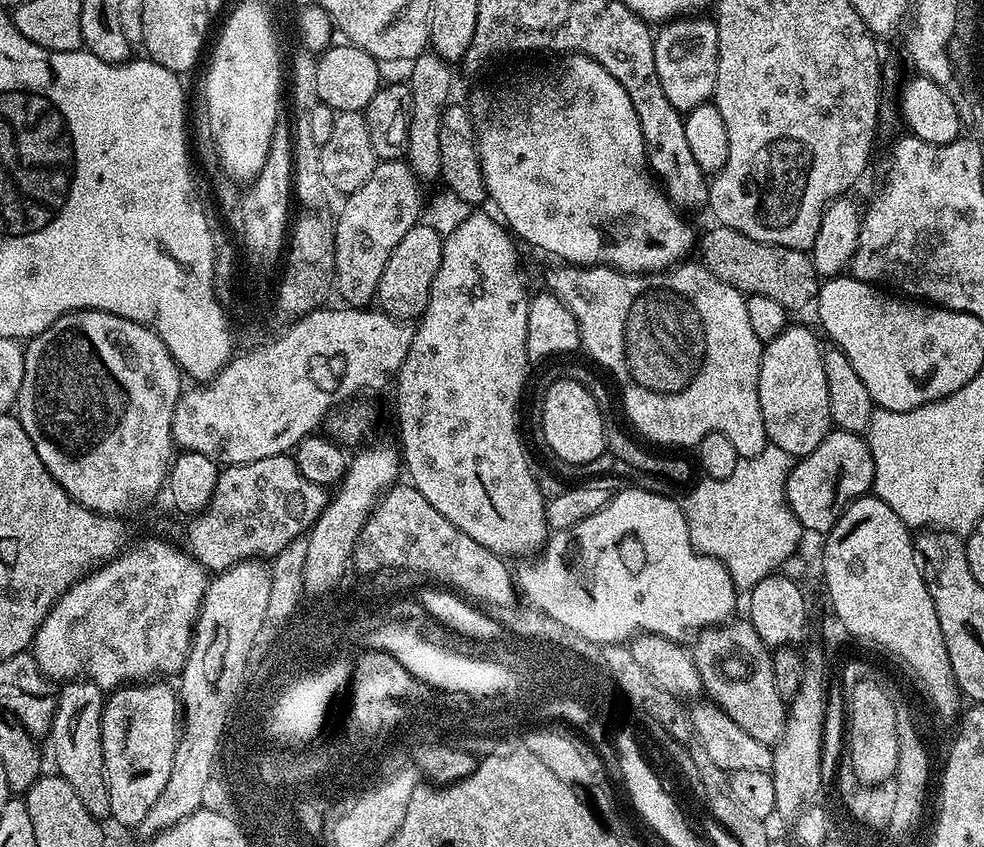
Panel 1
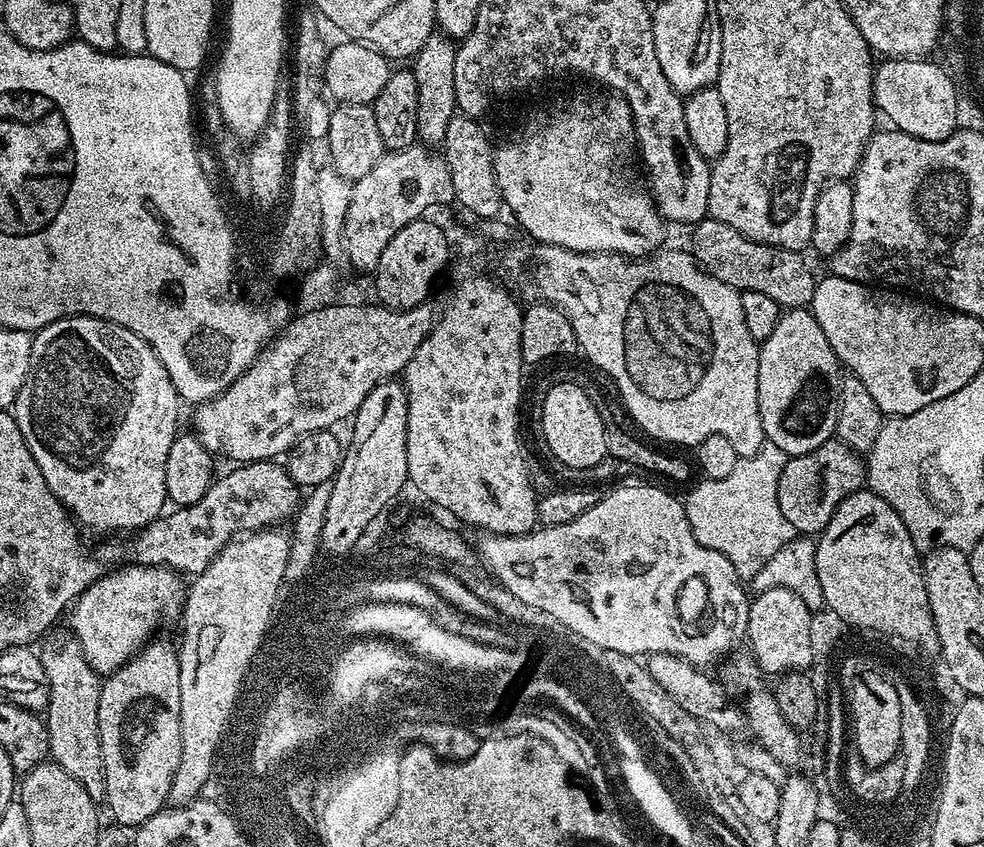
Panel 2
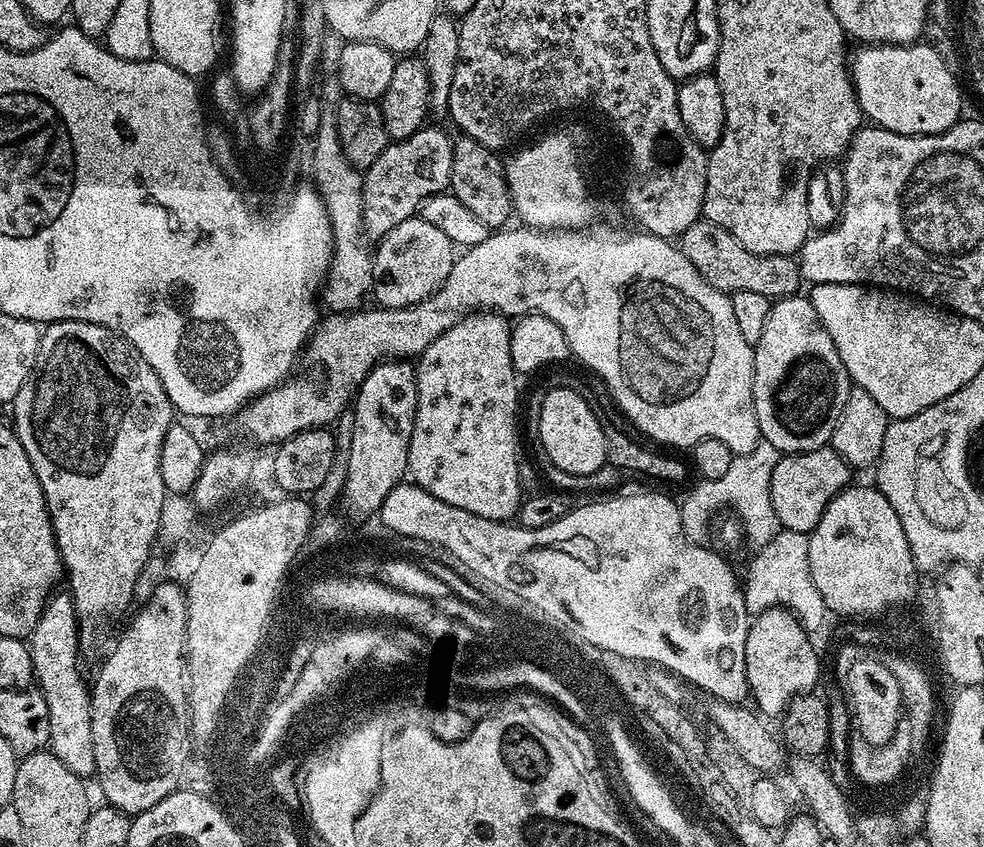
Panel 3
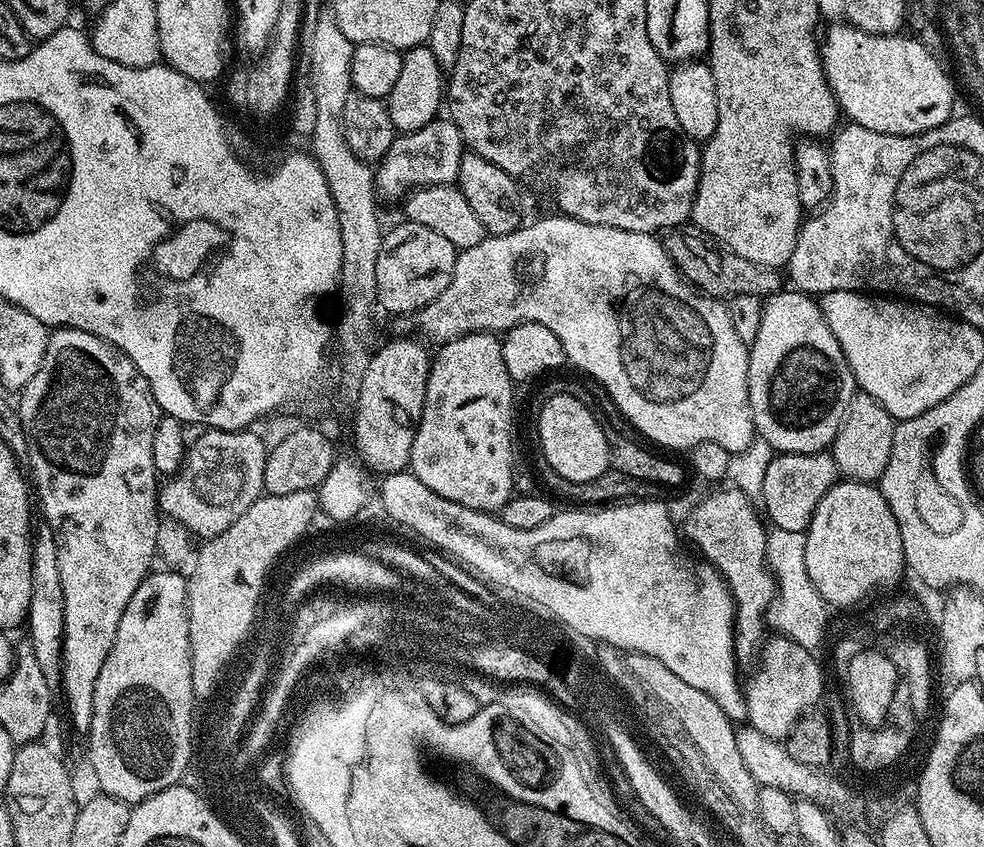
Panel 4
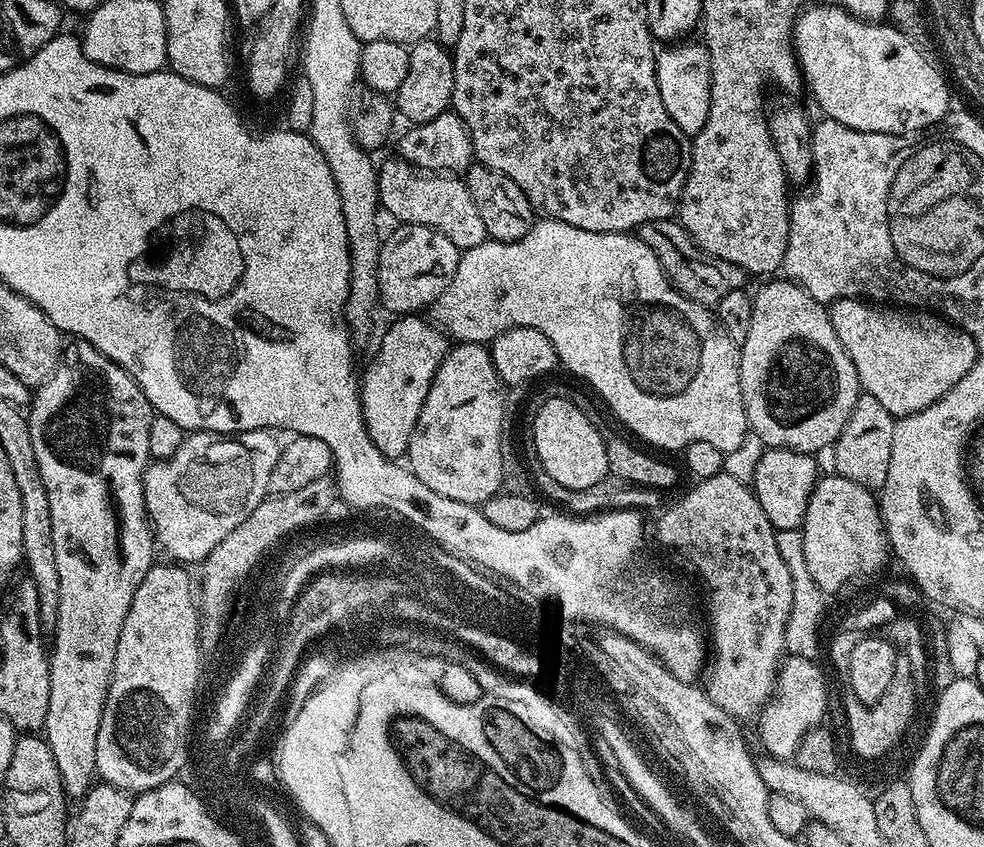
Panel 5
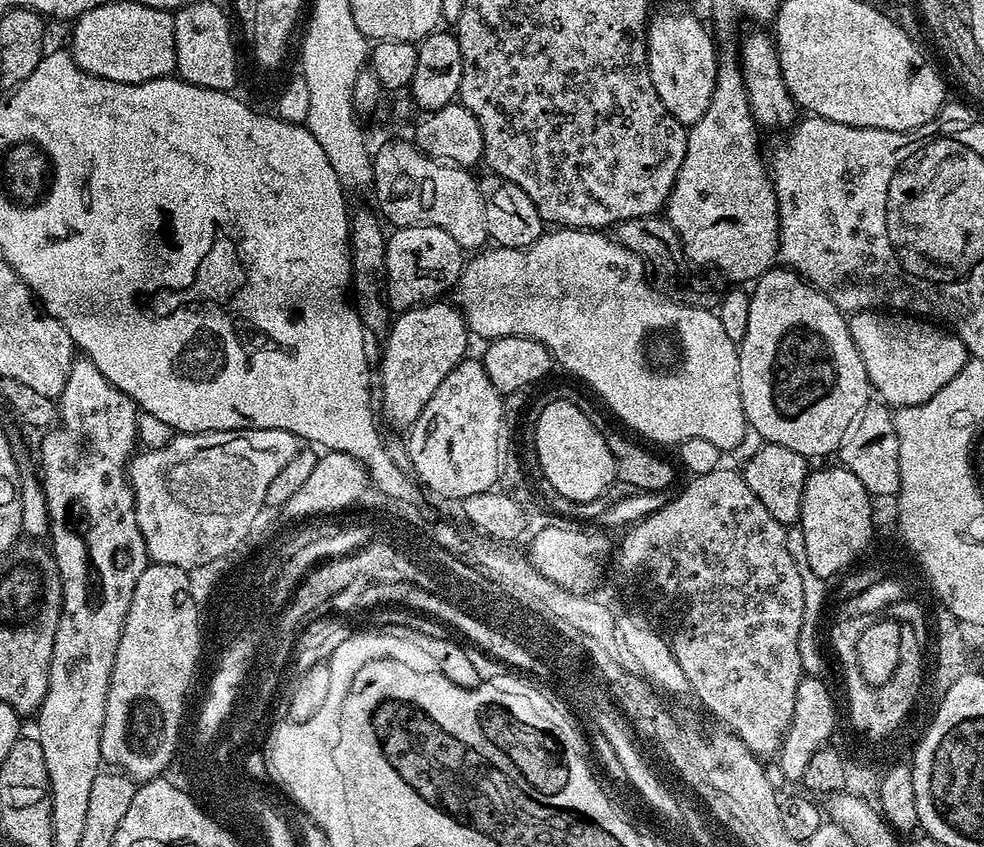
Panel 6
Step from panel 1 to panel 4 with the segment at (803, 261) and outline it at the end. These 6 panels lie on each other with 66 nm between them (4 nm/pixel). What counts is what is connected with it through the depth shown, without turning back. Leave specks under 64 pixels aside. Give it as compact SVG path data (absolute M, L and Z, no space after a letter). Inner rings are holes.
M669 231L663 237L662 243L668 252L668 257L679 268L681 277L704 295L713 298L727 298L734 294L750 294L767 298L772 293L781 291L781 273L777 269L746 262L746 258L738 258L727 250L719 252L707 239L701 238L695 231L692 231L693 233L684 231Z

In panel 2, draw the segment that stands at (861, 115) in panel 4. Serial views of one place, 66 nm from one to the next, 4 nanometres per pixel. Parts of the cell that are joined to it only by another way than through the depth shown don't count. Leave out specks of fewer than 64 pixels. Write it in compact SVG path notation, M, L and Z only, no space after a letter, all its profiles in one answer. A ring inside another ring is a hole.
M888 58L884 65L875 69L872 77L872 98L891 127L898 132L905 132L914 138L923 140L945 140L958 128L956 107L958 101L952 95L951 84L931 68L931 59L906 60L903 58Z

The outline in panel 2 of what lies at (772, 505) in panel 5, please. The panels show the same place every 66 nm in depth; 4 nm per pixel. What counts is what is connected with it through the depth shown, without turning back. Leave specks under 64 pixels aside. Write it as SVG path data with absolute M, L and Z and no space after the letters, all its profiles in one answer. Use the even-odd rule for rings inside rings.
M833 438L822 442L818 450L810 450L810 454L788 457L782 478L778 478L778 506L782 506L782 515L797 534L812 538L823 532L841 502L865 484L866 464L861 453Z

